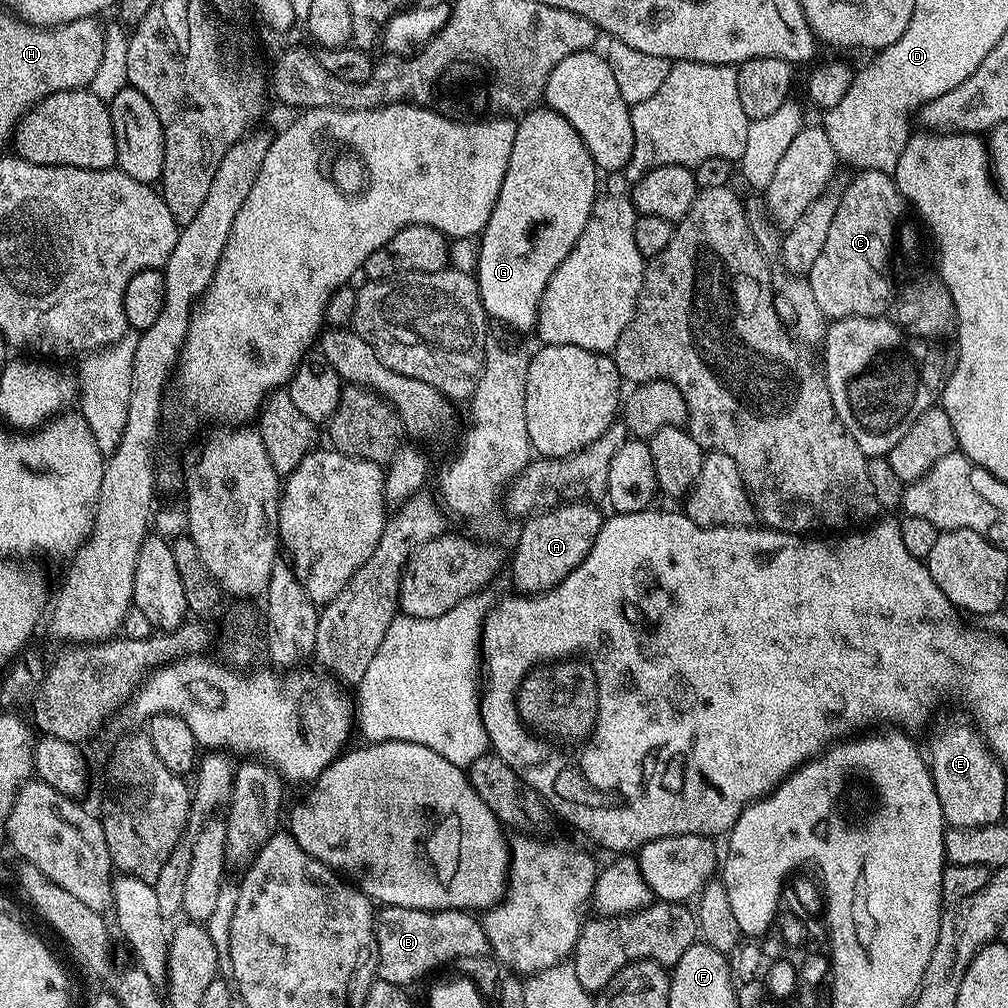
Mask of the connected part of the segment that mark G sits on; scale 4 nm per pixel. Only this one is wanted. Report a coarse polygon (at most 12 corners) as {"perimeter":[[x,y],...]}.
{"perimeter":[[519,117],[478,237],[484,311],[535,329],[586,230],[598,169],[578,130]]}

